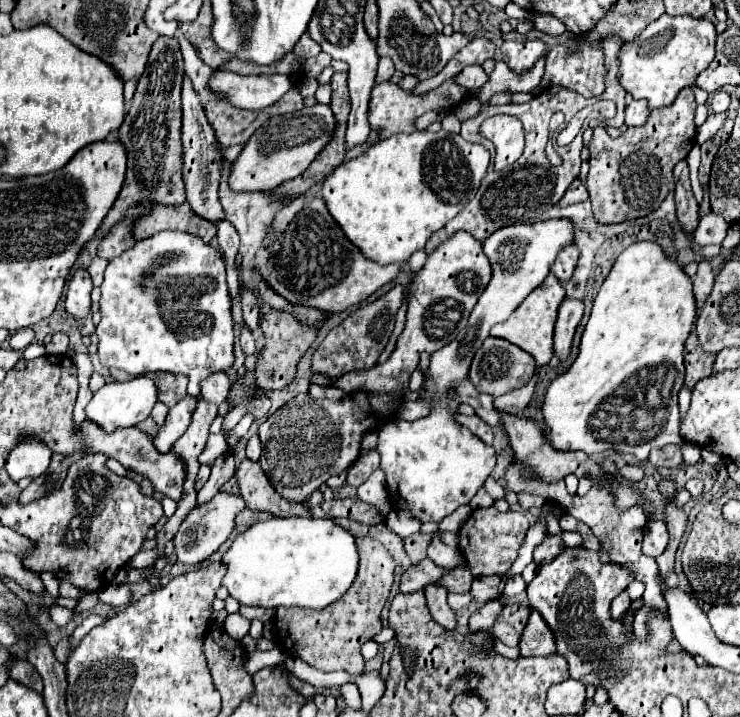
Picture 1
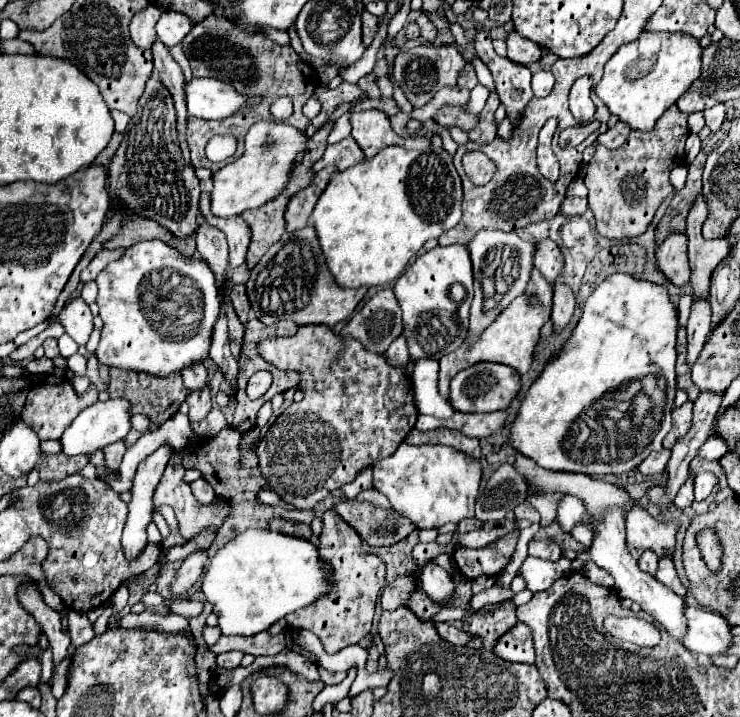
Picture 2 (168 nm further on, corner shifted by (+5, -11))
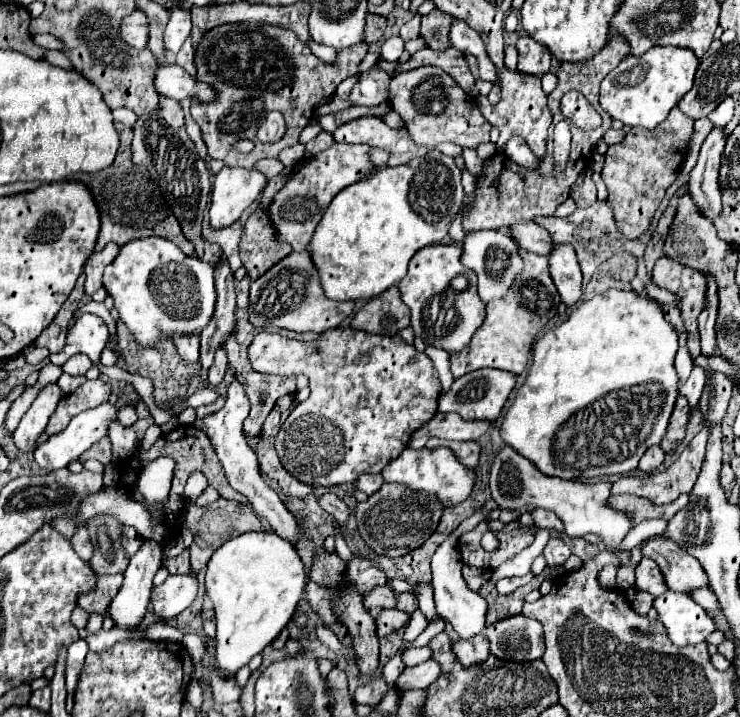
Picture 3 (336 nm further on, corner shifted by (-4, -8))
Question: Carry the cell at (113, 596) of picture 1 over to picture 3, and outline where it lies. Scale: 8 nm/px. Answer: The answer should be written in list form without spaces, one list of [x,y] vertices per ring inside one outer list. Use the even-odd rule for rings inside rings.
[[[194,573],[190,575],[174,575],[168,577],[160,587],[152,591],[152,605],[158,617],[170,619],[182,613],[196,599],[198,579]]]

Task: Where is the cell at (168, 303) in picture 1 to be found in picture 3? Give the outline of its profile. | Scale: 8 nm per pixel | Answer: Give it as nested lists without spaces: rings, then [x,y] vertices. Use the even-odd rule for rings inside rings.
[[[146,237],[126,243],[118,257],[104,269],[104,287],[114,299],[114,307],[118,309],[122,323],[130,329],[136,343],[142,347],[156,347],[162,339],[174,339],[176,335],[200,335],[200,331],[214,315],[218,297],[214,267],[194,255],[184,255],[172,241],[164,237]]]

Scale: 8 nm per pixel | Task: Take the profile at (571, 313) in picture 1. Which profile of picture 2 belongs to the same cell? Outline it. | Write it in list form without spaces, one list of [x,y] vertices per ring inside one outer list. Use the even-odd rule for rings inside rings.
[[[555,280],[553,282],[553,314],[551,314],[555,330],[561,330],[563,326],[569,324],[573,310],[575,310],[573,290],[569,286],[565,286],[565,282]]]

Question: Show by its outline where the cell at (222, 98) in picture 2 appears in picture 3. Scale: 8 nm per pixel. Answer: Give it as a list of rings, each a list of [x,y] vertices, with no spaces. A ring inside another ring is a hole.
[[[160,65],[154,85],[160,95],[172,97],[176,101],[198,99],[198,103],[214,103],[218,99],[218,91],[212,85],[196,81],[178,65]]]

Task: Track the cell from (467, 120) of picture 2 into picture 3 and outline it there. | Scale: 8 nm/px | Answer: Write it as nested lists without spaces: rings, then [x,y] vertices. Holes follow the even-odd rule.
[[[424,65],[392,77],[388,101],[406,121],[406,129],[418,145],[432,149],[442,141],[452,141],[460,147],[476,149],[478,143],[490,141],[492,125],[484,119],[476,101],[440,67]]]

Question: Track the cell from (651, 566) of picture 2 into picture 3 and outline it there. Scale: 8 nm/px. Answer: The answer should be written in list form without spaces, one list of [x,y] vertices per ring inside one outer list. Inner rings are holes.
[[[642,557],[642,561],[636,567],[636,587],[652,593],[654,597],[668,591],[662,571],[658,569],[658,565],[652,559],[646,559],[646,557]]]

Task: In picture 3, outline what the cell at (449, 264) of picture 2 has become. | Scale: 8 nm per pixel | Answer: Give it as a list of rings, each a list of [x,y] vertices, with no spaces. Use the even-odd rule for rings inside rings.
[[[430,245],[426,249],[420,249],[410,259],[408,273],[398,285],[402,301],[408,305],[412,313],[410,325],[414,329],[414,335],[420,337],[426,345],[440,347],[448,353],[464,349],[470,343],[474,329],[482,325],[482,317],[486,315],[484,313],[486,305],[480,301],[476,293],[476,273],[462,265],[460,255],[462,255],[462,245]],[[458,275],[464,275],[468,281],[468,287],[464,291],[452,289],[452,279],[456,279]]]

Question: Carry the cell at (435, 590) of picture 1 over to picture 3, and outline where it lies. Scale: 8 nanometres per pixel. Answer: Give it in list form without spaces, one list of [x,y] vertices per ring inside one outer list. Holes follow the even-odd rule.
[[[474,635],[470,639],[460,639],[454,643],[454,653],[462,661],[462,665],[470,667],[478,661],[486,661],[490,653],[490,643],[484,635]]]

